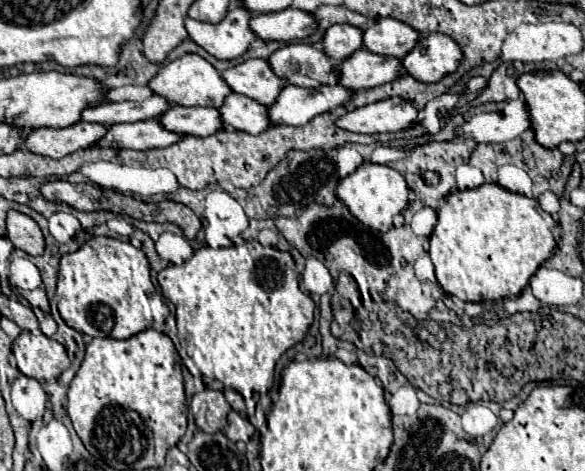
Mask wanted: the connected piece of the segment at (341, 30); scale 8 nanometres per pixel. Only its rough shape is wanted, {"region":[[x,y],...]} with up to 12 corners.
{"region":[[332,25],[320,43],[330,59],[344,61],[362,47],[362,31]]}

